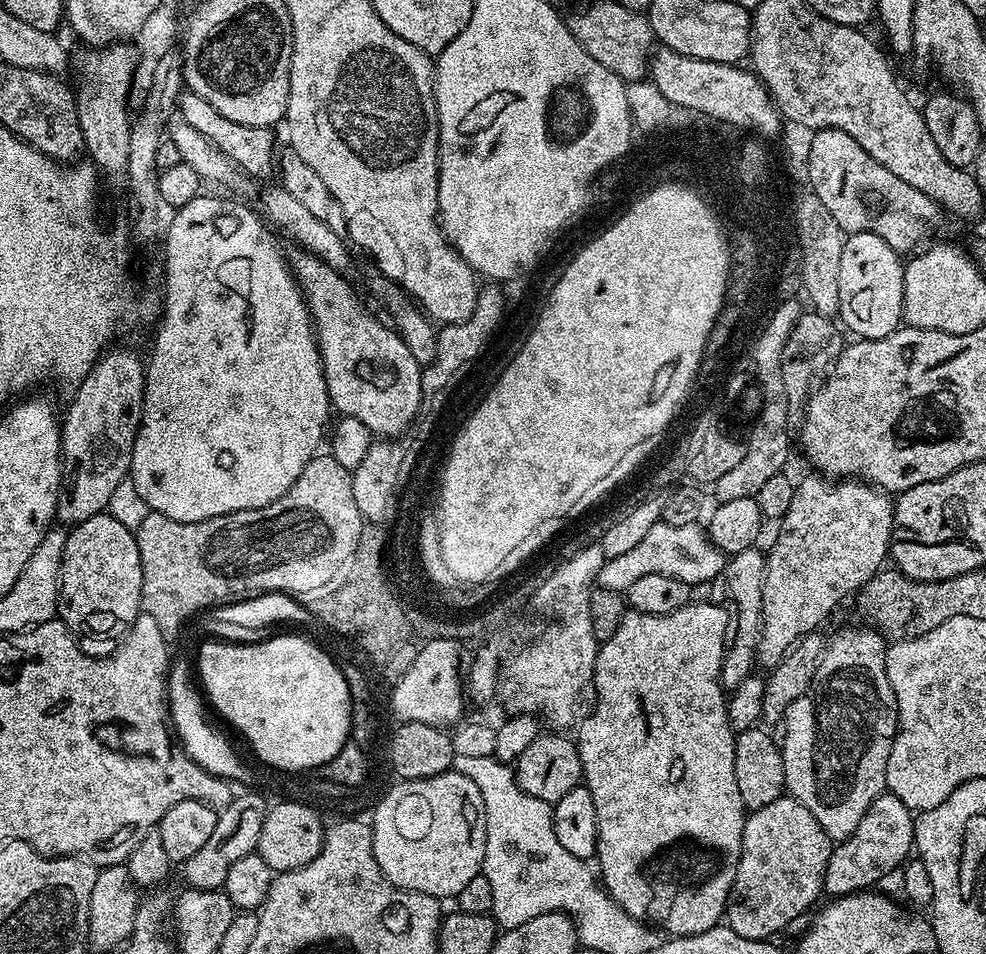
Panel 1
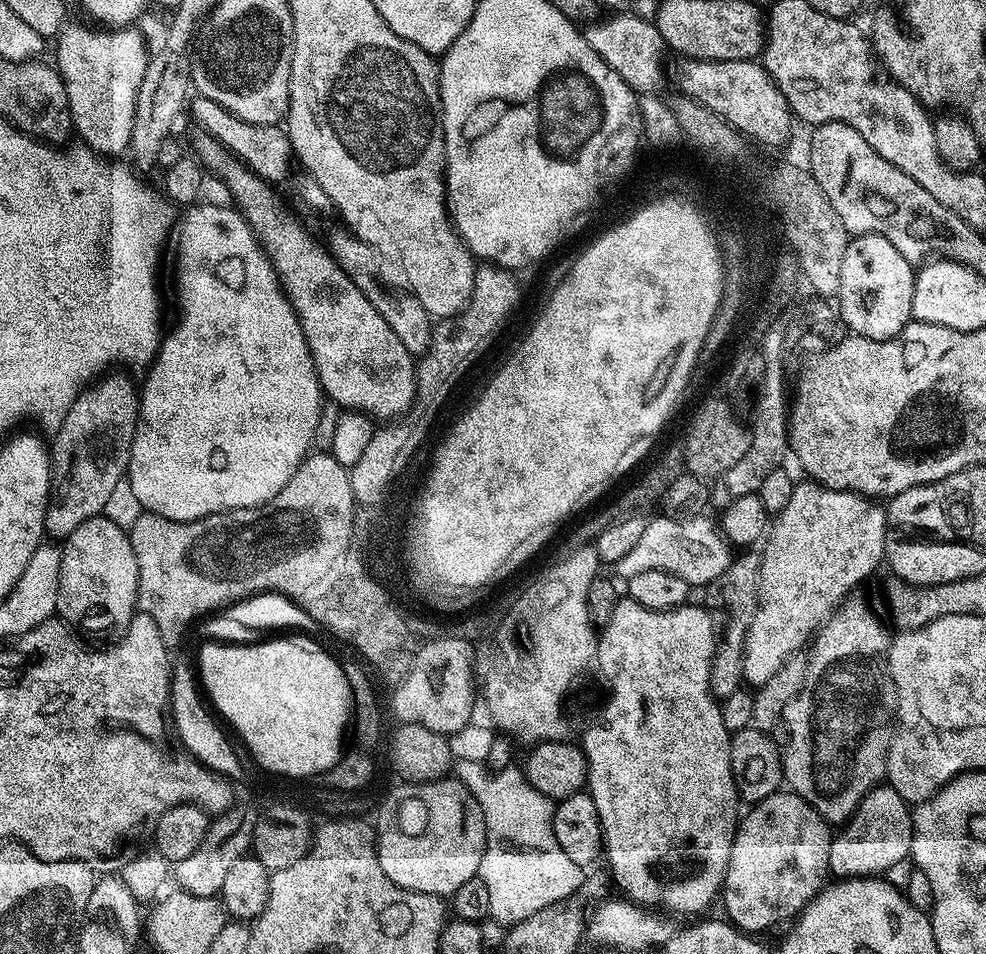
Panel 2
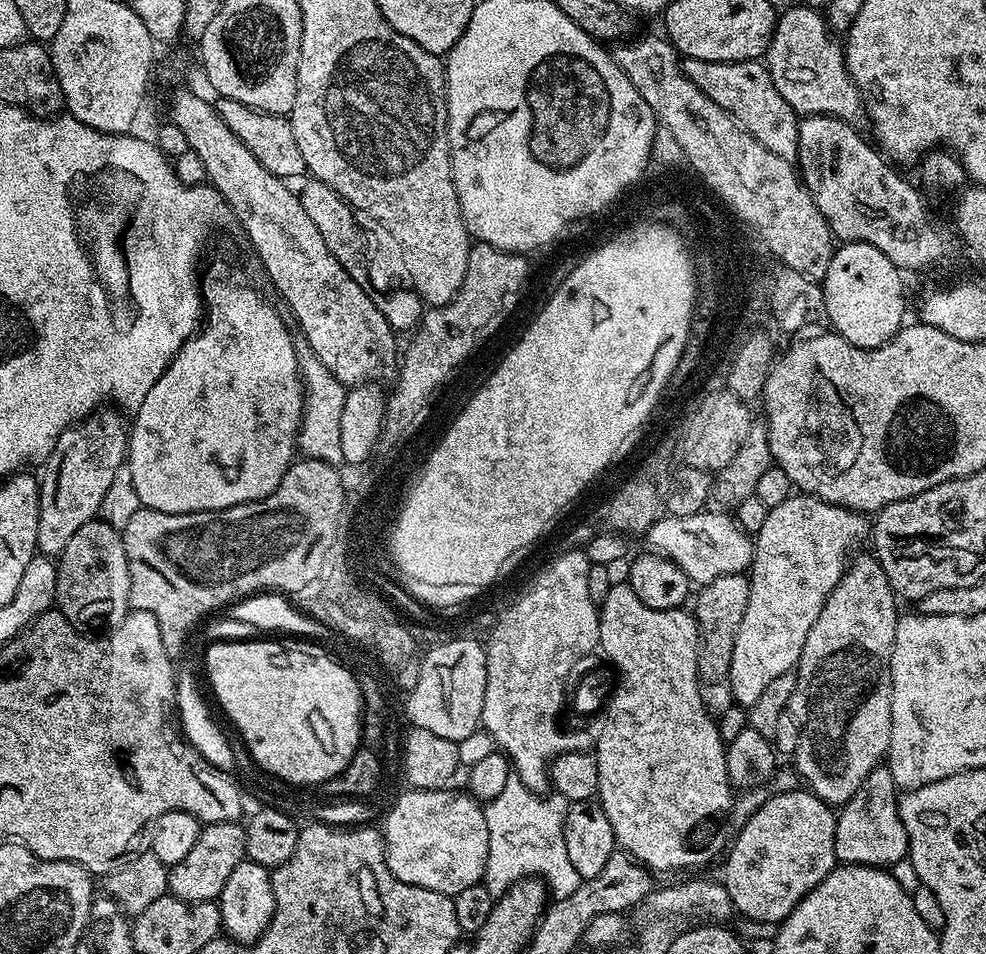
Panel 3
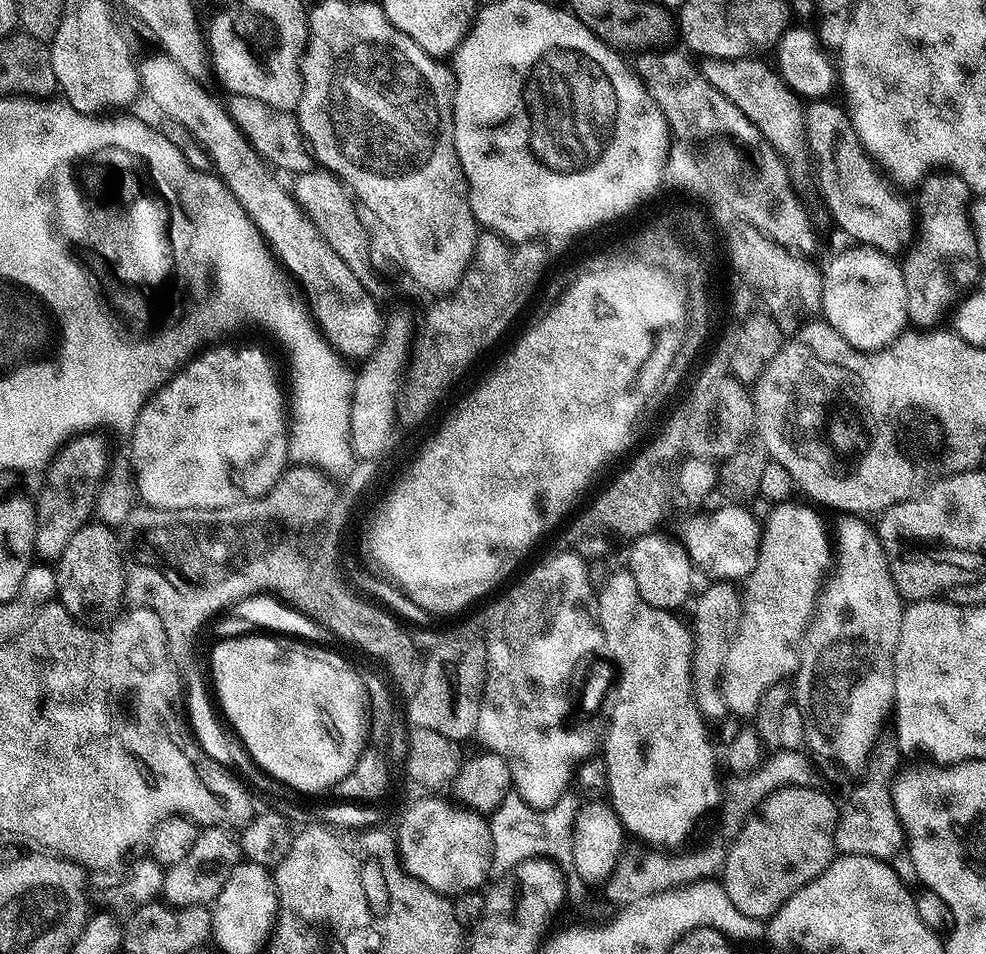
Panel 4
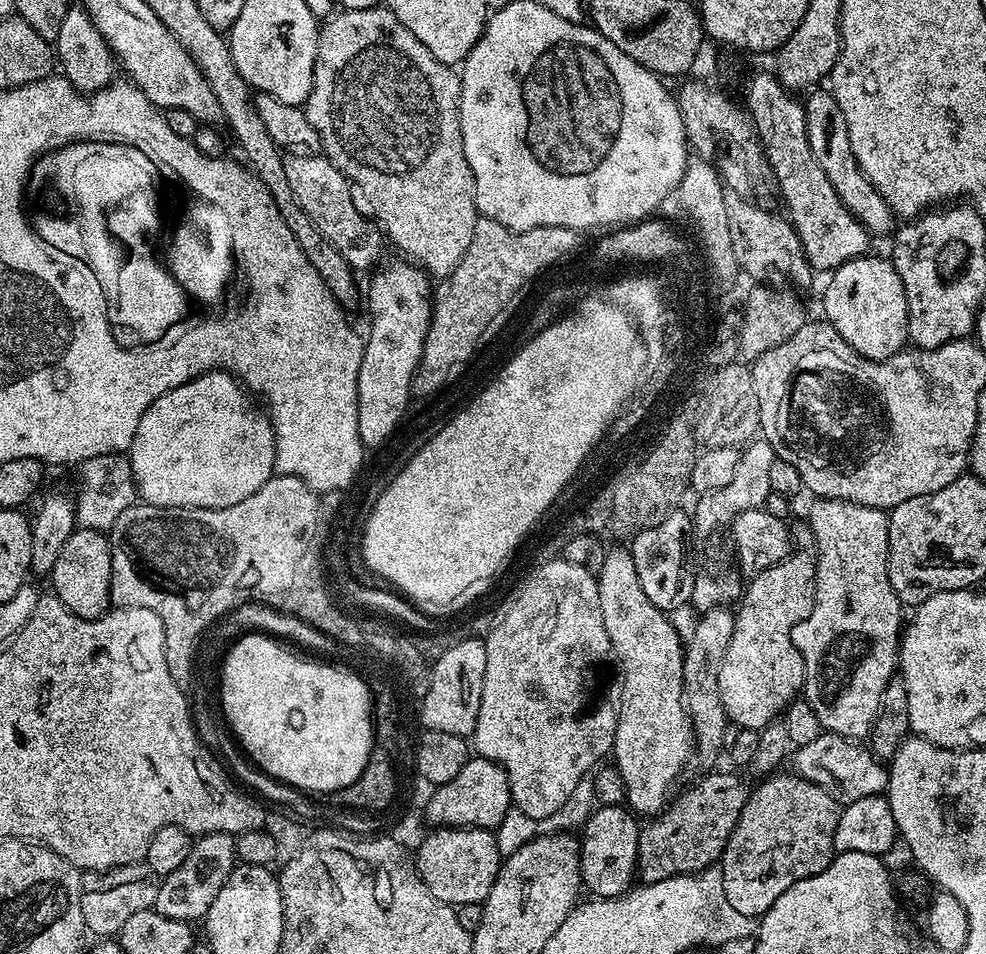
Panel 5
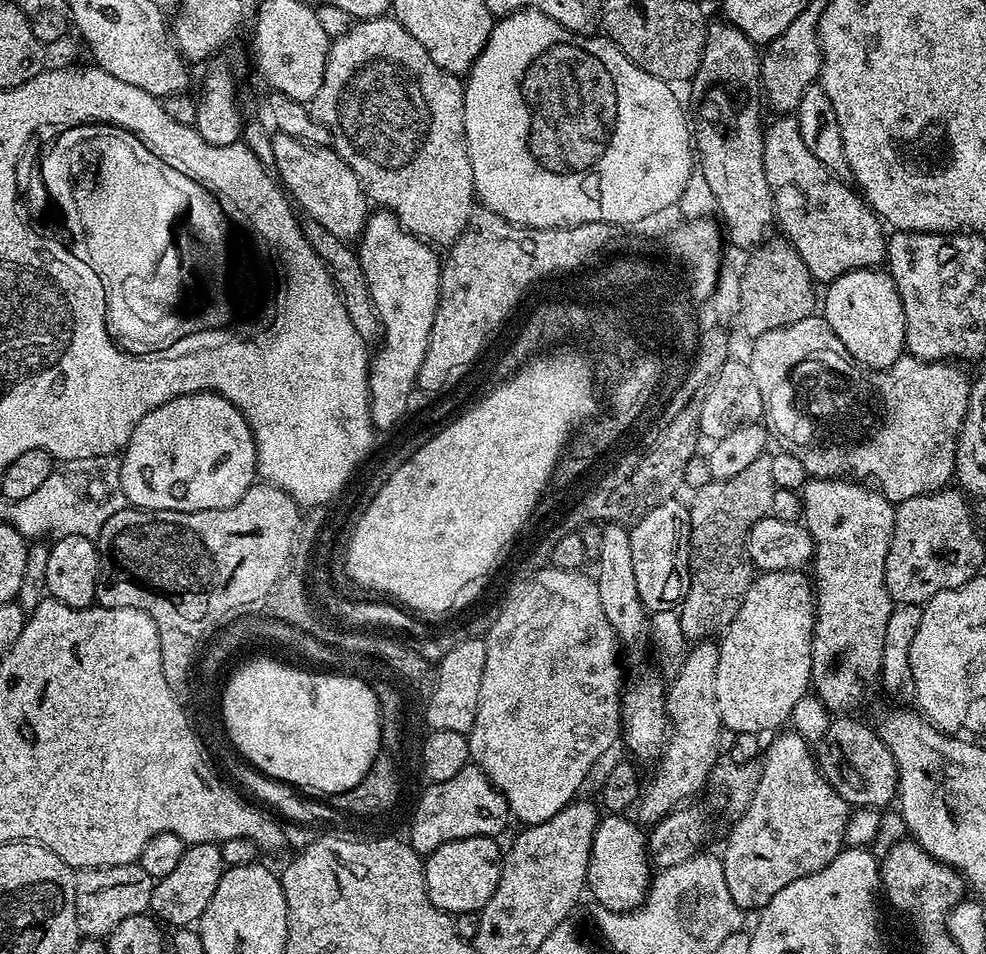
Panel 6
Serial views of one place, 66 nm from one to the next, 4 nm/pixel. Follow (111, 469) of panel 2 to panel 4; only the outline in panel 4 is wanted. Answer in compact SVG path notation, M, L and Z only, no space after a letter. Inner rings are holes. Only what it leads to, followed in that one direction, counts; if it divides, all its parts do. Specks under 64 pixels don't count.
M85 434L69 441L43 473L44 485L40 488L40 497L34 500L34 553L41 561L59 560L62 550L66 550L66 542L70 542L80 527L93 519L96 492L110 463L110 455L97 438L97 435Z

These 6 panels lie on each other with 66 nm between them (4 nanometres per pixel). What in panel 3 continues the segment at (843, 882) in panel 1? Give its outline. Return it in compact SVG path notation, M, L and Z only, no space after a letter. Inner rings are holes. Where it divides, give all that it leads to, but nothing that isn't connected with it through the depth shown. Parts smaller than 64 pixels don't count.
M887 766L875 768L859 790L839 809L834 830L834 850L840 864L892 866L908 854L908 835L900 817L898 789Z

